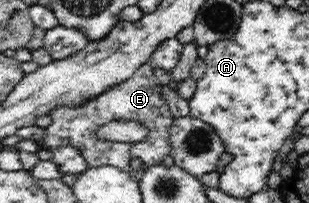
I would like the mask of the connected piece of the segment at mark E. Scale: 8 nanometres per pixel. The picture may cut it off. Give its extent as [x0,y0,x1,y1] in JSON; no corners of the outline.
[41,62,173,181]

